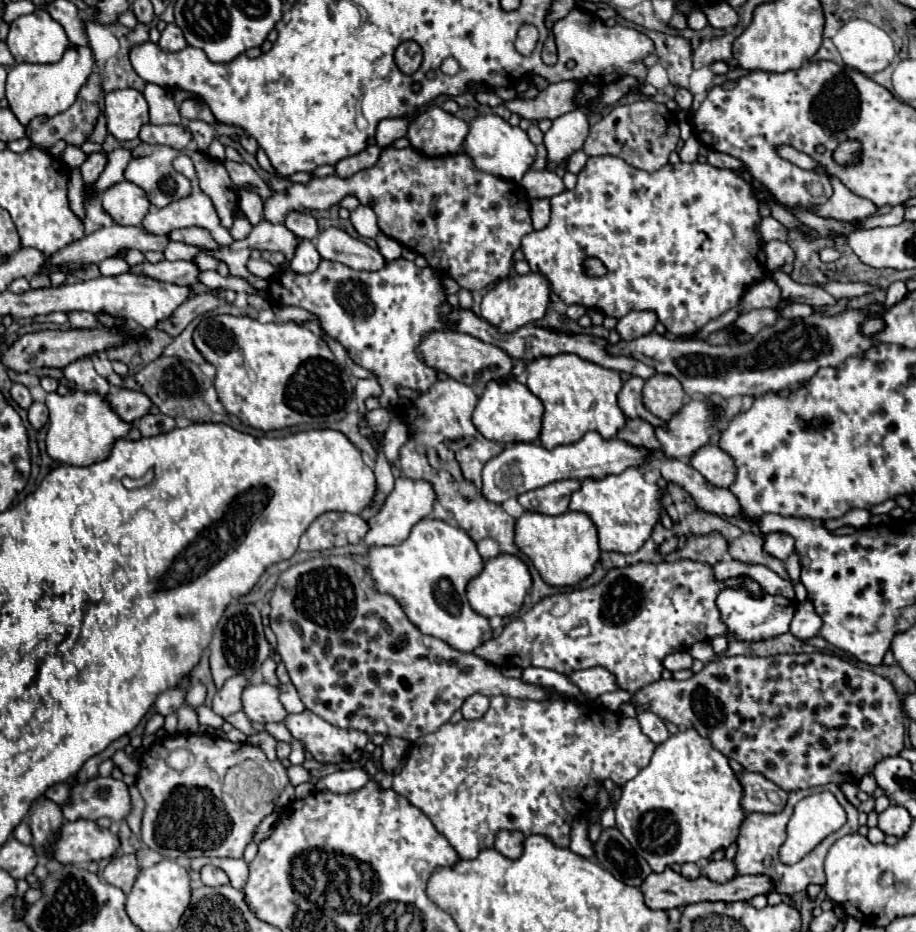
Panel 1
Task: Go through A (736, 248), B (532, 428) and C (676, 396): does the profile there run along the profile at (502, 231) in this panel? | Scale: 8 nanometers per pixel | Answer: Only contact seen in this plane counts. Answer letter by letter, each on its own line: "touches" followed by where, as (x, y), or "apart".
A: touches (523, 237)
B: apart
C: apart

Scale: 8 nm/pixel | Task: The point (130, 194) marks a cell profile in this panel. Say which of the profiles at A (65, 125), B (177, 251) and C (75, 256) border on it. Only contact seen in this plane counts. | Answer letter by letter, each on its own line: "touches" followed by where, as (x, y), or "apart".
A: apart
B: apart
C: touches (126, 226)

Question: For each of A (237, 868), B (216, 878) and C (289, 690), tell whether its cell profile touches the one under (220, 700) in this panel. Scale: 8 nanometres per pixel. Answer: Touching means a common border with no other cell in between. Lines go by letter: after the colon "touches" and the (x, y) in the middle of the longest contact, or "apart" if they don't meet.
A: apart
B: apart
C: apart

